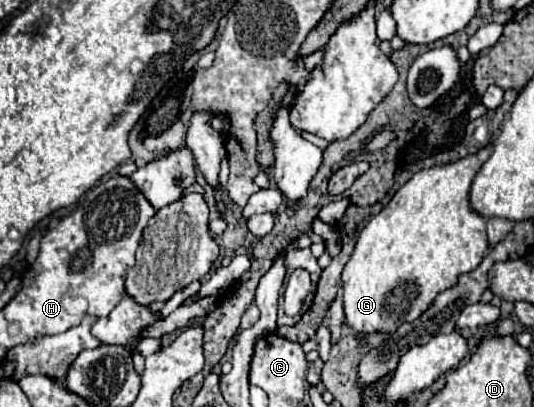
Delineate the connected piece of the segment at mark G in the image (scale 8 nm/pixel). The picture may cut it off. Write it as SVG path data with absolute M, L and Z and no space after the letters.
M493 145L481 147L477 153L467 155L453 163L435 165L415 173L391 201L371 217L371 221L359 233L355 251L343 269L343 307L345 321L355 333L367 331L395 331L403 321L415 321L427 305L443 291L455 285L459 273L473 271L485 253L489 251L485 225L487 219L481 217L469 205L469 191L475 173L493 153Z

